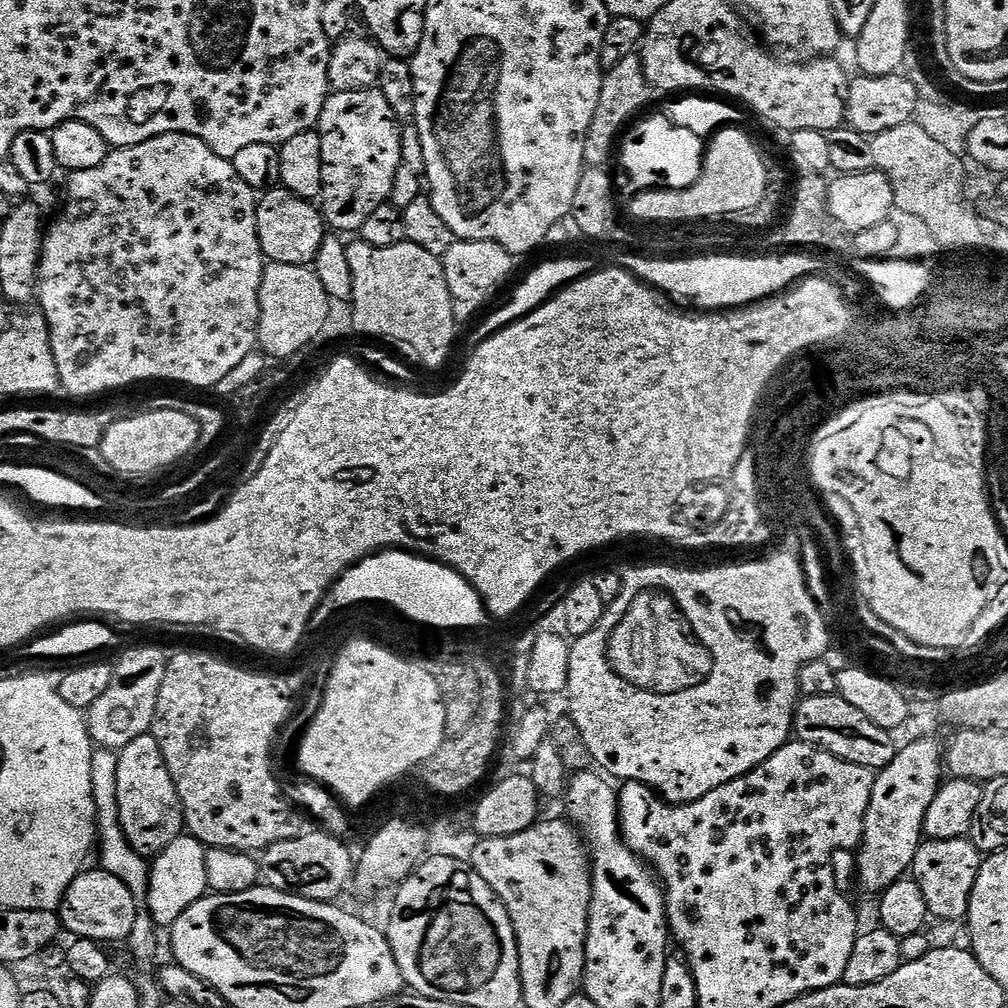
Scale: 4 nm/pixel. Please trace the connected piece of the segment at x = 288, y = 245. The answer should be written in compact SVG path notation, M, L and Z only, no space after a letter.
M277 186L259 197L256 213L265 261L290 266L308 266L315 261L326 235L326 225L321 209L313 201L298 198L290 190Z

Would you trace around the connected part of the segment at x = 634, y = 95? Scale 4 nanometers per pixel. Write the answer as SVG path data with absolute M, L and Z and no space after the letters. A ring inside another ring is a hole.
M639 55L622 58L618 66L607 69L602 82L602 94L598 98L598 110L594 110L594 122L590 122L590 130L586 138L584 162L589 168L604 168L607 160L614 156L612 143L625 131L628 119L635 112L640 112L652 100L654 89L646 78L643 59Z

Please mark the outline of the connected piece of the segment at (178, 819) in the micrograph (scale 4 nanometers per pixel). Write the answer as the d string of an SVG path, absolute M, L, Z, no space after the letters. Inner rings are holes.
M150 734L134 738L118 752L118 818L122 818L122 830L126 830L126 838L138 854L145 858L155 858L174 842L185 831L184 807L180 804L178 790L170 770L166 766L166 758L162 754L162 746Z

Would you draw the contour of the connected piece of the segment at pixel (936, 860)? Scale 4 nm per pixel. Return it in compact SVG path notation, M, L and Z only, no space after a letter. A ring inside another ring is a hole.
M950 838L949 840L925 839L914 854L910 869L911 879L922 886L922 895L926 897L926 906L933 917L940 920L963 921L968 915L970 898L978 870L982 863L982 853L971 839Z

